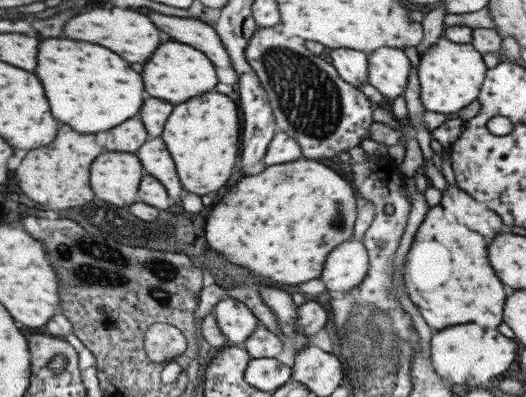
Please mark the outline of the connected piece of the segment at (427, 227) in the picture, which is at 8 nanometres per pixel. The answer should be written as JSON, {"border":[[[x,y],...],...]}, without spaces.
{"border":[[[443,206],[431,212],[417,229],[404,264],[403,279],[410,300],[421,310],[433,328],[477,322],[497,328],[503,322],[503,306],[507,292],[489,264],[487,242],[454,215],[445,215]]]}

